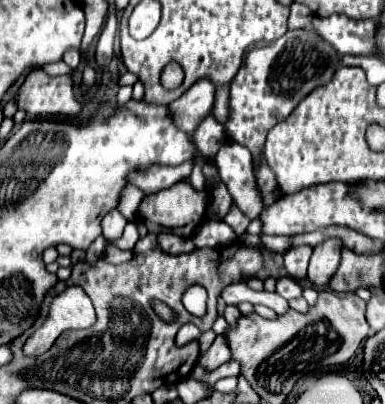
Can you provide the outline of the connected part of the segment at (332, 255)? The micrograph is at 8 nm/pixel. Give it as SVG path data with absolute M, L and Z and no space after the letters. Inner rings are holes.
M330 238L313 248L308 265L308 281L314 287L324 289L340 265L343 244L338 238Z

